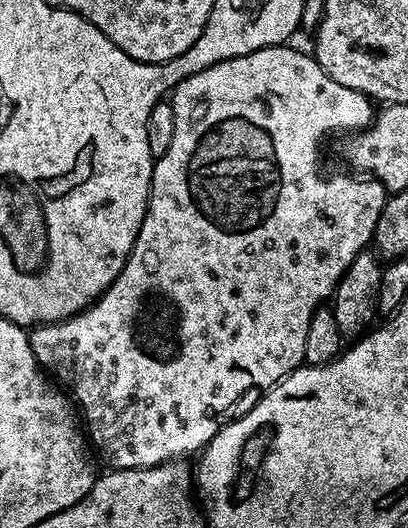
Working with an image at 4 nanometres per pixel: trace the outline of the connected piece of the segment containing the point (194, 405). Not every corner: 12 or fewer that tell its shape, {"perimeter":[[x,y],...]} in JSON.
{"perimeter":[[309,52],[185,77],[120,276],[36,362],[122,469],[304,363],[384,185]]}

